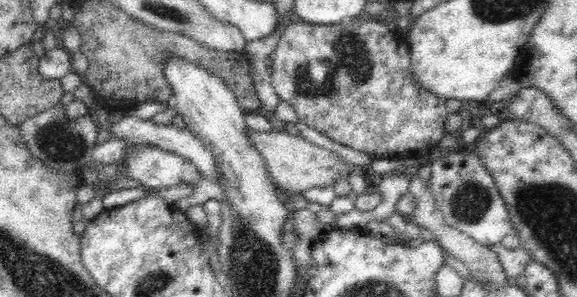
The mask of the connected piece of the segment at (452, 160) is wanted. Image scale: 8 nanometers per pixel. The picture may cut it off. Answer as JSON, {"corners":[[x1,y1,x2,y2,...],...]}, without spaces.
{"corners":[[459,148,431,162,432,174,429,187,435,197,438,210,442,212,445,224,459,230,478,244,491,246,513,230,505,201,501,198,495,181,481,162,468,148]]}

